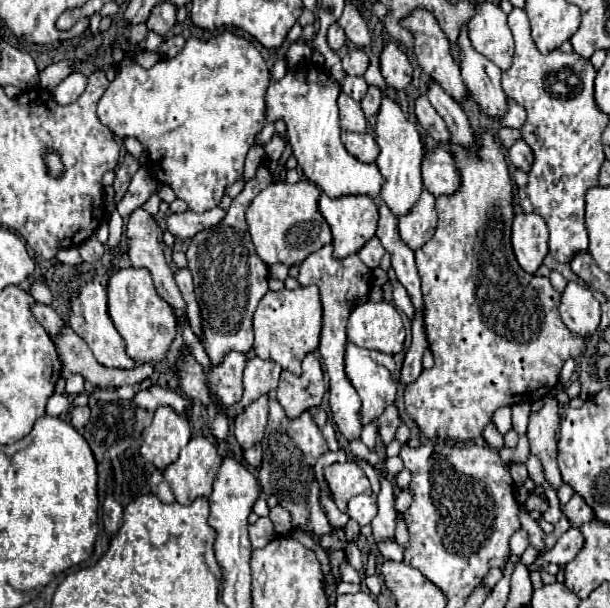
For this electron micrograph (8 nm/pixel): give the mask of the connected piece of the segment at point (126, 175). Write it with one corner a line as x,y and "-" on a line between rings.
125,154
125,160
123,160
121,166
115,171
115,182
113,182
113,188
115,188
115,200
121,200
125,196
125,190
129,188
129,182
134,173
139,169
139,164
133,160
131,154

